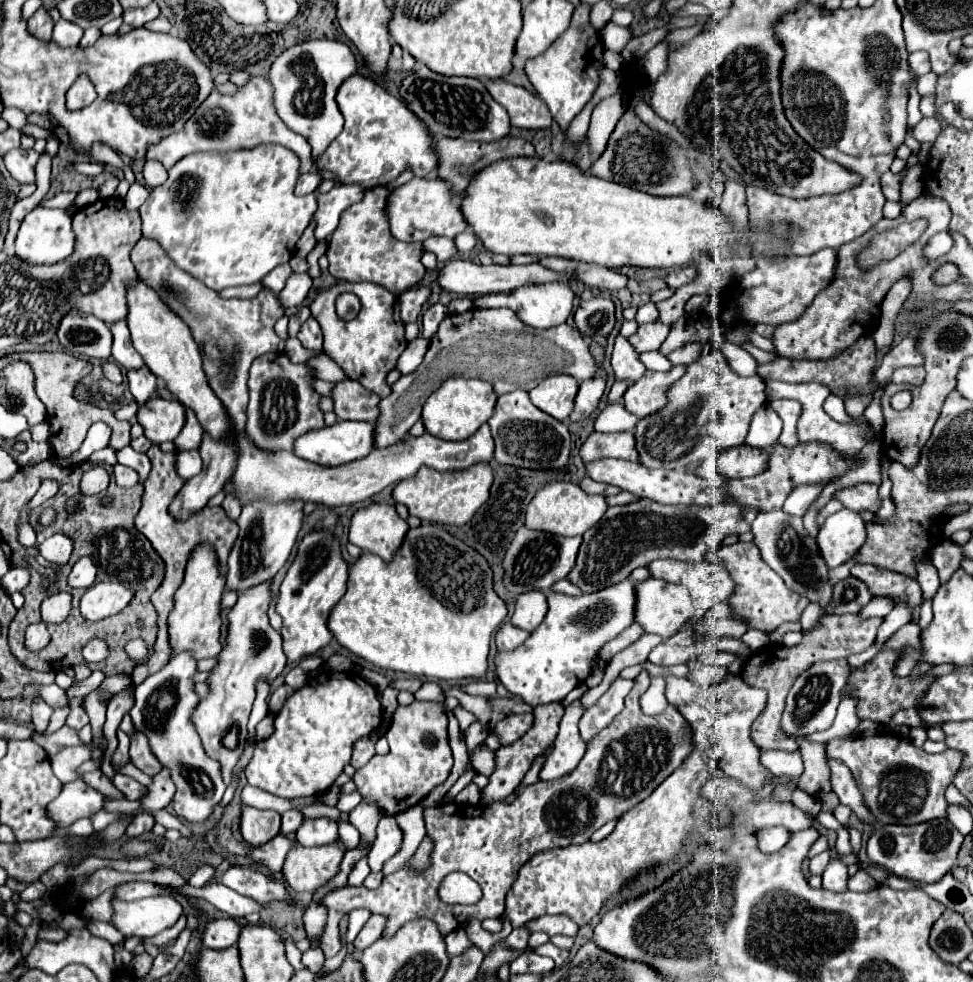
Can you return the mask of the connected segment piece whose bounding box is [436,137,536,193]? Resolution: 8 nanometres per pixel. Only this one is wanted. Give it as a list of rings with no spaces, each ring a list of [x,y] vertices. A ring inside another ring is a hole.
[[[442,137],[438,139],[438,145],[436,145],[436,151],[438,151],[438,157],[440,157],[440,169],[438,169],[438,175],[448,181],[456,193],[464,191],[468,185],[470,185],[470,179],[482,171],[484,167],[492,165],[494,161],[502,161],[502,159],[512,159],[512,157],[534,157],[534,147],[532,143],[524,141],[524,139],[518,139],[518,137],[504,137],[500,141],[494,141],[494,143],[468,143],[468,141],[462,141],[462,139],[448,139],[448,137]]]

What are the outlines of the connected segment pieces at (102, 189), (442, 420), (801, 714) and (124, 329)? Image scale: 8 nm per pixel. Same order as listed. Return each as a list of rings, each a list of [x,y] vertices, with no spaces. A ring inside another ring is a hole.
[[[111,177],[107,181],[105,181],[99,188],[98,194],[101,199],[108,199],[108,197],[112,197],[115,193],[115,190],[119,184],[120,180],[117,177]]]
[[[454,377],[450,381],[444,381],[444,385],[428,397],[424,411],[422,411],[424,427],[430,435],[440,437],[440,439],[448,439],[448,441],[468,439],[474,431],[478,431],[480,425],[484,425],[492,417],[496,399],[498,397],[490,383],[482,379]]]
[[[846,659],[820,661],[818,665],[812,665],[810,669],[806,669],[788,693],[786,709],[782,713],[782,723],[780,723],[782,733],[786,737],[796,739],[802,735],[810,735],[810,733],[828,729],[834,723],[836,709],[840,703],[840,691],[848,683],[848,677],[850,677],[850,665]]]
[[[118,321],[118,323],[112,323],[110,325],[110,331],[112,331],[112,337],[114,337],[114,345],[112,345],[112,357],[116,363],[120,363],[122,367],[126,369],[138,369],[144,365],[144,361],[138,351],[134,349],[132,345],[132,339],[130,339],[130,331],[126,321]]]

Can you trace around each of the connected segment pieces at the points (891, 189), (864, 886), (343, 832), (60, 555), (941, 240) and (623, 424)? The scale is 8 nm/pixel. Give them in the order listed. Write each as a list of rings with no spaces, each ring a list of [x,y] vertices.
[[[884,173],[880,177],[880,183],[882,183],[882,191],[888,201],[898,201],[898,181],[902,179],[902,173],[900,175],[894,175],[894,173]]]
[[[858,871],[854,877],[848,879],[848,891],[870,891],[876,887],[876,881],[866,871]]]
[[[338,823],[340,825],[340,845],[344,851],[350,851],[354,847],[358,847],[360,843],[360,833],[356,827],[352,827],[350,823]]]
[[[60,533],[52,535],[52,537],[44,539],[44,543],[38,545],[38,551],[52,565],[64,565],[72,553],[72,539],[68,539],[66,535],[60,535]]]
[[[940,233],[940,235],[932,237],[932,239],[924,245],[922,253],[924,253],[928,259],[938,259],[938,257],[946,255],[946,253],[952,249],[952,245],[954,245],[954,241],[950,239],[950,235],[948,235],[948,233]]]
[[[614,403],[608,405],[594,421],[594,429],[602,431],[602,433],[614,433],[614,431],[628,431],[634,429],[638,423],[638,417],[632,415],[630,411],[626,411],[626,407],[622,403]]]

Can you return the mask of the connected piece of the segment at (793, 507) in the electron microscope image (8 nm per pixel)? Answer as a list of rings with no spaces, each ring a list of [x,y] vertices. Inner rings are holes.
[[[820,483],[796,487],[794,493],[788,495],[788,499],[784,503],[784,511],[790,515],[804,515],[808,511],[808,507],[818,499],[822,489],[824,489],[824,485],[820,485]]]

